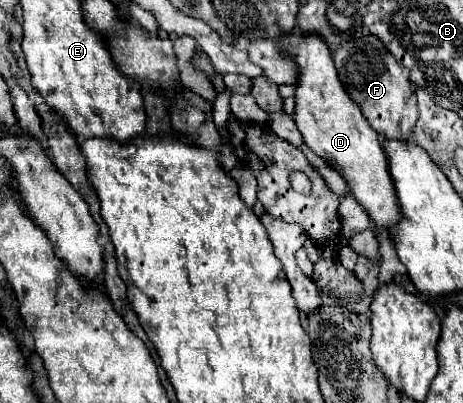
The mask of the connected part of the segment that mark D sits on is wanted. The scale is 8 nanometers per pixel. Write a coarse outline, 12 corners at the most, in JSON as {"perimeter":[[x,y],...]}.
{"perimeter":[[319,37],[281,39],[301,73],[295,123],[373,233],[401,221],[379,133]]}

